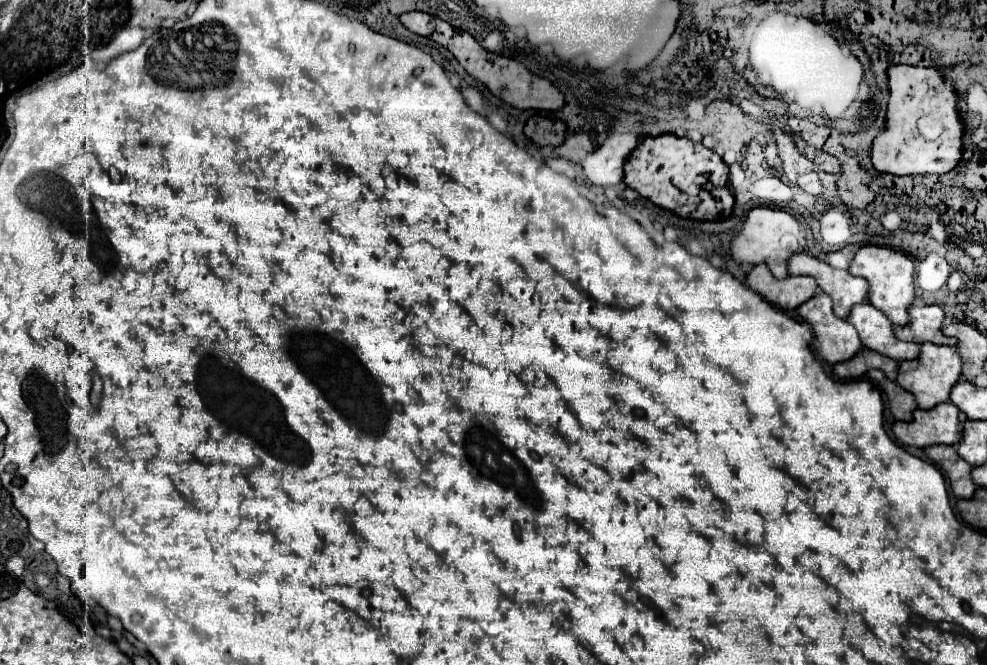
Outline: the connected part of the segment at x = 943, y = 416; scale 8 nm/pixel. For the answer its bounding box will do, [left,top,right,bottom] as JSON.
[892,401,964,447]

